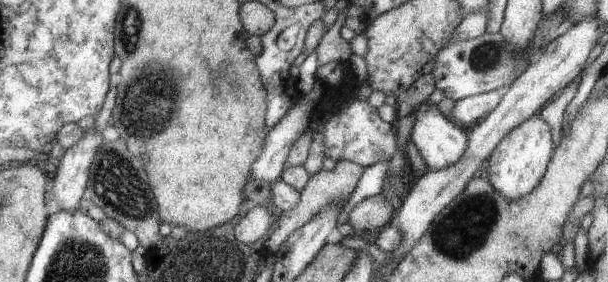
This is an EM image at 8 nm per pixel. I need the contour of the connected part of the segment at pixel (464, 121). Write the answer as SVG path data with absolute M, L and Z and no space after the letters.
M499 87L489 92L482 92L481 94L466 96L461 100L455 100L450 119L461 127L472 123L472 121L479 121L500 103L506 90L506 87Z

